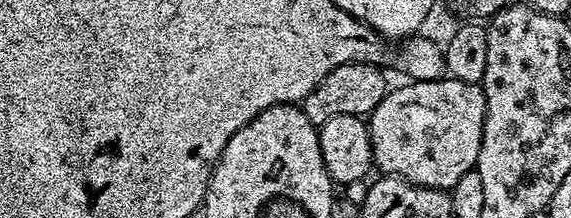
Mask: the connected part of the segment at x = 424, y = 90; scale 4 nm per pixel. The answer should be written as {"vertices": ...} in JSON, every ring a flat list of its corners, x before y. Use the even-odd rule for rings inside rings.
{"vertices":[[443,75,437,81,410,81,399,89,391,88,384,99,368,115,374,169,379,174,402,177,411,185,449,191,469,169,475,168,482,146,486,96,481,84,473,85]]}

